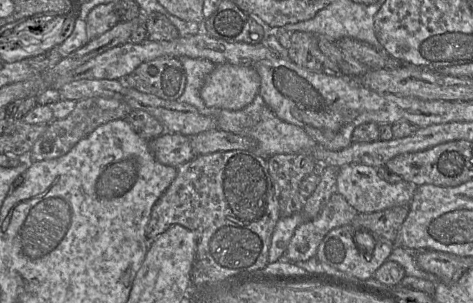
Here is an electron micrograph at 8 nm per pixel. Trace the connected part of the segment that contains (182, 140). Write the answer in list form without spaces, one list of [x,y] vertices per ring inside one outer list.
[[[164,132],[149,141],[149,148],[159,163],[172,167],[179,167],[196,156],[190,137],[182,134]]]

